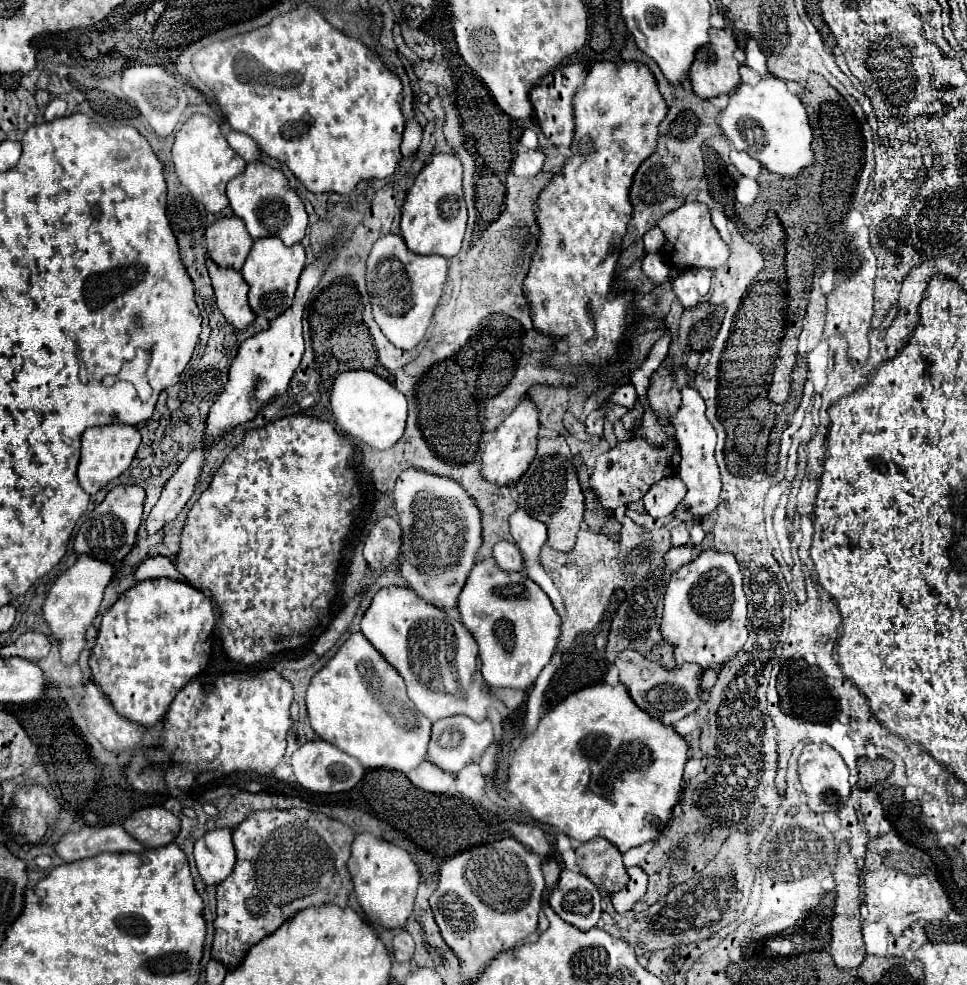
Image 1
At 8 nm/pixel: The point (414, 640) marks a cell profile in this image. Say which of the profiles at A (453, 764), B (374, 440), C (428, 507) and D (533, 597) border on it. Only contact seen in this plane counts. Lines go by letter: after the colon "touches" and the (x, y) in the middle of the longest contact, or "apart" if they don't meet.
A: touches (463, 714)
B: apart
C: touches (425, 599)
D: touches (474, 641)

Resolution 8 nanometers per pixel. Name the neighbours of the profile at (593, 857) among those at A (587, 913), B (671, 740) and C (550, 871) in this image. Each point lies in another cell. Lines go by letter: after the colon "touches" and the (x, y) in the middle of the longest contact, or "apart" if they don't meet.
A: touches (588, 878)
B: touches (605, 839)
C: apart

